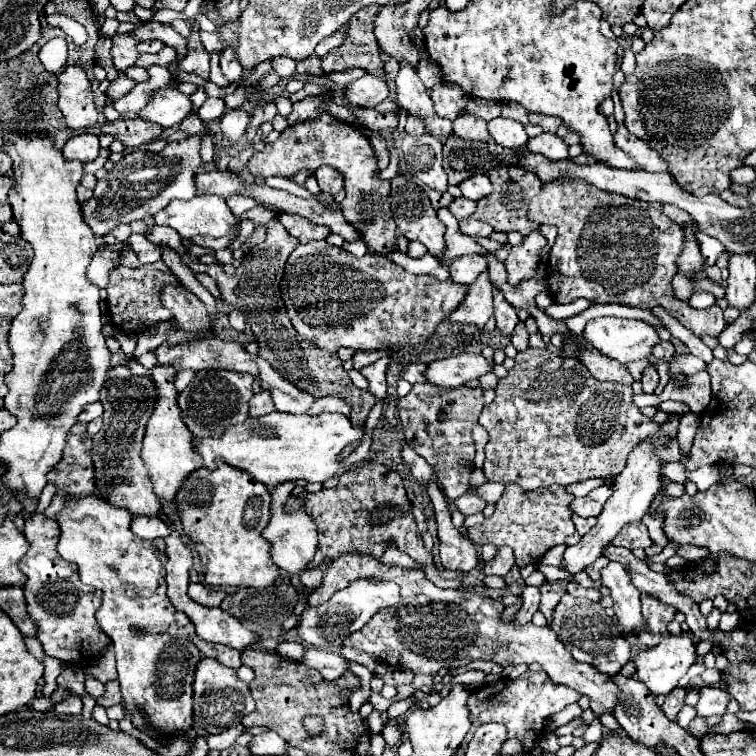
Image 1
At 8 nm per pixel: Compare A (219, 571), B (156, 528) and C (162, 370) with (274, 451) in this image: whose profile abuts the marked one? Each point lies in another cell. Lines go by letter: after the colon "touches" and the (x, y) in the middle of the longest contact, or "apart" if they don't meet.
A: touches (237, 469)
B: apart
C: touches (196, 452)

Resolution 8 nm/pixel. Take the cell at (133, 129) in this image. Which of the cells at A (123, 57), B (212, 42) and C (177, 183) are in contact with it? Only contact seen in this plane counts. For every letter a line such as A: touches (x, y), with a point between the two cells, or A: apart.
A: apart
B: apart
C: touches (135, 148)

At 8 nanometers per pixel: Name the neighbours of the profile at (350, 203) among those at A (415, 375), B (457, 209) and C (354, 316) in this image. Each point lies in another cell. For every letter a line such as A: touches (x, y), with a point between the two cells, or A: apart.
A: apart
B: apart
C: touches (377, 254)

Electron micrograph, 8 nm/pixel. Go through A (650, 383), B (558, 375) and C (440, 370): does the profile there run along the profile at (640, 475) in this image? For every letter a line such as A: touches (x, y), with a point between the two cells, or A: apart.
A: apart
B: touches (635, 447)
C: apart

